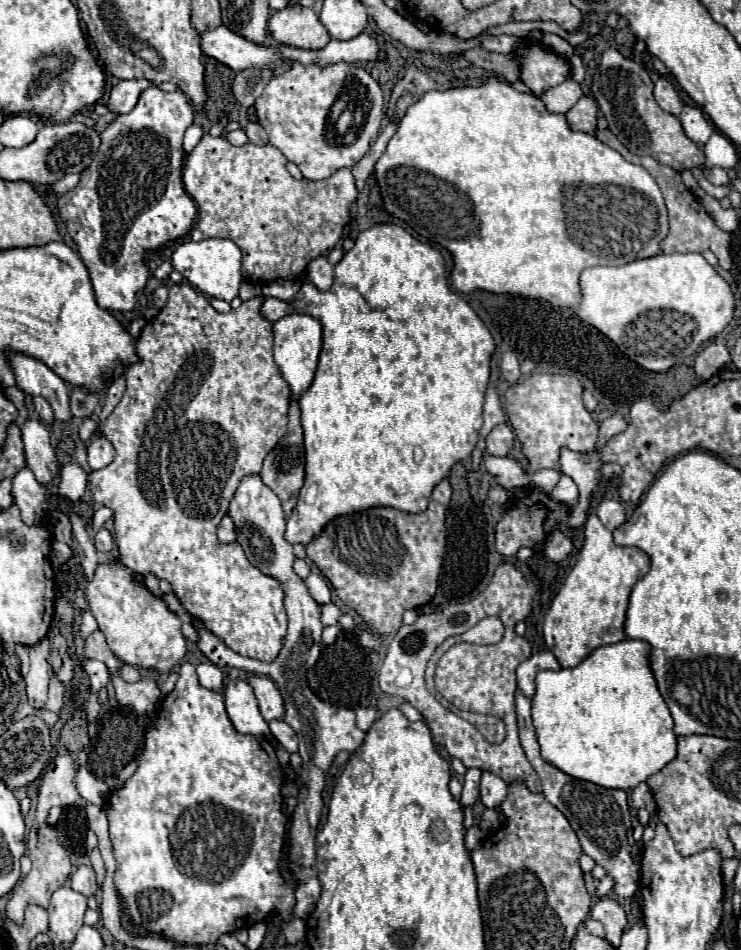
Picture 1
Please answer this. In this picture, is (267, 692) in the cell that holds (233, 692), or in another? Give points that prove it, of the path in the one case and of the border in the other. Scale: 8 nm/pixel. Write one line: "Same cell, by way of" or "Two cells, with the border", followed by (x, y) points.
Two cells, with the border (246, 677), (248, 683), (253, 687), (254, 693), (257, 695), (262, 717), (267, 722), (269, 722)

